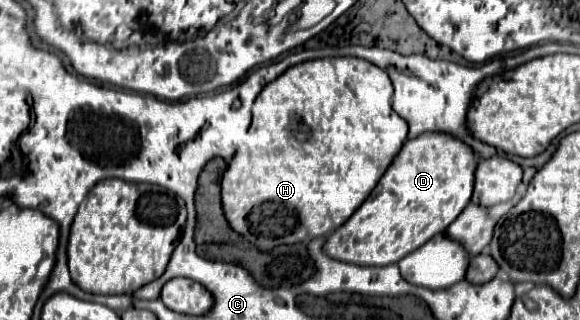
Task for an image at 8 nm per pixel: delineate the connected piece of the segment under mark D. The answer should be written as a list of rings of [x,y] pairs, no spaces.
[[[429,132],[407,140],[367,202],[327,238],[325,252],[331,258],[359,266],[397,264],[429,238],[445,232],[463,212],[473,196],[475,170],[477,156],[473,148],[451,134]]]

